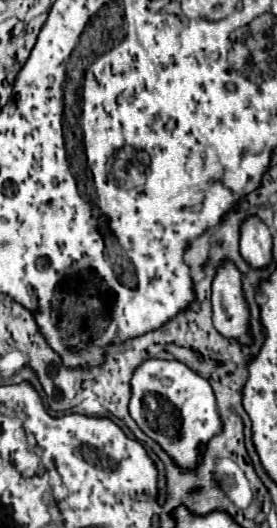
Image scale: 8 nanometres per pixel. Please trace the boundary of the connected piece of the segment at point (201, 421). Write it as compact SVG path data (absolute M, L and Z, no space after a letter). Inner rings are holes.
M149 359L145 363L141 363L131 379L131 403L129 403L129 411L131 417L135 419L135 423L139 425L139 429L151 437L155 443L159 443L159 447L171 457L171 461L181 467L181 469L197 469L199 465L199 457L203 455L207 443L221 433L223 423L217 411L217 401L213 395L213 389L209 385L207 379L203 379L201 375L197 375L195 371L191 371L185 363L179 361L163 361L163 359Z

